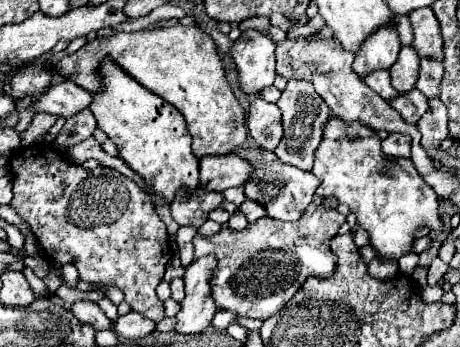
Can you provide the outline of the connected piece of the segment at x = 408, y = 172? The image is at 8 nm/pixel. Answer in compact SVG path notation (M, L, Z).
M330 117L324 125L324 137L314 153L312 173L322 181L316 193L320 197L338 197L356 215L358 225L368 231L370 245L382 259L398 259L410 253L414 233L430 227L438 235L444 225L438 215L438 197L430 185L424 183L410 159L394 159L382 153L380 137L374 129L360 125L360 121L340 121Z

